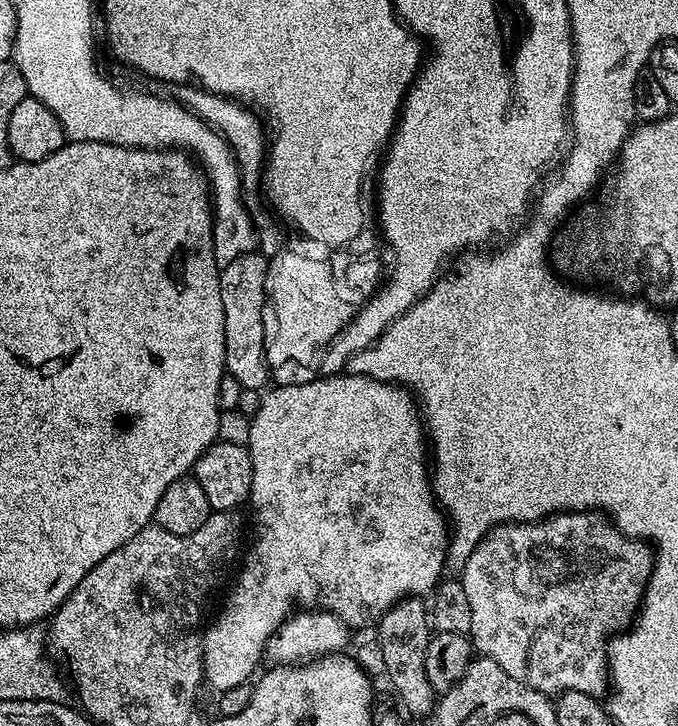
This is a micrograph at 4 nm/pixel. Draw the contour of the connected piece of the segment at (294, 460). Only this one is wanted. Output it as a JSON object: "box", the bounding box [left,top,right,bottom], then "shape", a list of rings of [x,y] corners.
{"box":[203,374,450,693],"shape":[[[337,374],[321,375],[305,384],[272,386],[261,395],[260,409],[250,417],[250,442],[246,446],[252,463],[250,504],[253,504],[252,512],[256,515],[256,532],[260,535],[260,540],[253,542],[252,553],[244,560],[240,581],[229,590],[220,616],[214,617],[212,625],[203,629],[204,680],[207,687],[209,684],[210,687],[216,688],[217,693],[221,693],[230,690],[230,686],[249,683],[253,679],[252,671],[259,666],[260,659],[265,659],[270,638],[283,626],[285,620],[293,615],[292,604],[300,603],[299,607],[304,610],[334,614],[352,630],[368,627],[371,629],[398,601],[423,597],[423,592],[431,593],[441,583],[448,558],[450,528],[446,523],[445,513],[437,505],[430,483],[426,429],[419,415],[396,416],[396,392],[397,385],[386,384],[369,376]]]}

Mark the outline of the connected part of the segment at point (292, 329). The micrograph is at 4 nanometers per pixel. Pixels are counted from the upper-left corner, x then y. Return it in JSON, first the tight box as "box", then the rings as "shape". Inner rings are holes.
{"box":[264,251,356,362],"shape":[[[284,251],[269,259],[265,288],[264,353],[274,362],[306,358],[326,338],[335,338],[356,314],[340,298],[328,263],[300,252]]]}

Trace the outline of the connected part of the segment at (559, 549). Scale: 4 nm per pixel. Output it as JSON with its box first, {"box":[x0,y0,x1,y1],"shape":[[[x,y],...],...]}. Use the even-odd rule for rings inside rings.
{"box":[458,510,654,698],"shape":[[[596,510],[591,512],[562,512],[542,520],[533,520],[527,524],[515,522],[500,524],[481,538],[474,554],[470,554],[470,558],[462,566],[461,572],[464,573],[459,573],[458,576],[460,585],[466,590],[466,598],[470,601],[467,631],[470,633],[472,647],[481,657],[492,659],[502,666],[511,677],[524,681],[534,690],[544,692],[548,697],[555,698],[561,692],[569,692],[570,690],[590,694],[594,698],[603,697],[610,688],[608,642],[613,636],[625,631],[635,621],[648,587],[648,579],[652,576],[653,563],[654,548],[651,543],[633,540],[630,536],[622,535],[607,515]]]}

